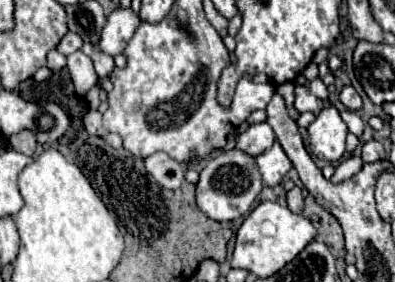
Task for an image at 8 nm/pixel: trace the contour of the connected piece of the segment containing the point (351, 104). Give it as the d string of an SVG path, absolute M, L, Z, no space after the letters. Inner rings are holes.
M346 85L346 87L340 91L340 101L342 101L342 105L344 105L346 109L350 109L350 111L358 111L358 109L362 107L362 99L360 99L360 95L354 91L352 85Z

